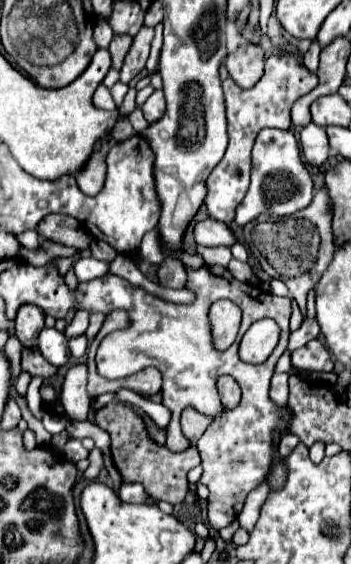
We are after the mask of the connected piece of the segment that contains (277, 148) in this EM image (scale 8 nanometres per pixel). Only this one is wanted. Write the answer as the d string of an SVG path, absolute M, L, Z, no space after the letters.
M262 129L252 147L252 181L246 197L236 209L236 223L244 227L258 215L266 213L272 217L294 215L308 207L312 201L312 177L300 159L296 137L290 129Z

